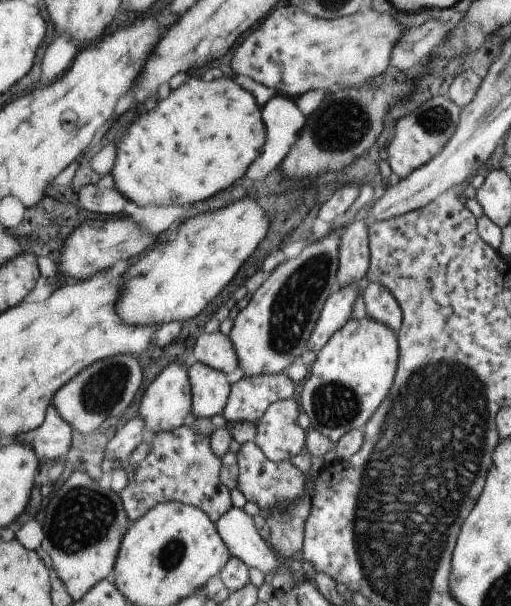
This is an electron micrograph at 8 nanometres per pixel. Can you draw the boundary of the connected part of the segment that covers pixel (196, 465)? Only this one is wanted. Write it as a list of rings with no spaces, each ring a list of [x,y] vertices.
[[[190,424],[182,425],[172,431],[160,431],[152,435],[150,441],[150,451],[148,455],[135,467],[136,483],[134,477],[130,479],[130,485],[124,488],[120,493],[123,499],[123,505],[129,520],[134,523],[139,521],[150,509],[160,503],[179,502],[189,504],[202,509],[211,519],[217,523],[222,515],[225,515],[229,509],[232,509],[232,497],[229,495],[228,485],[222,481],[223,462],[222,457],[218,457],[212,449],[212,436],[205,434],[203,431],[196,433]]]

